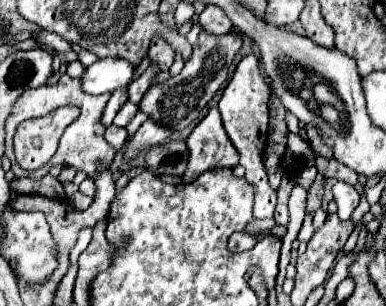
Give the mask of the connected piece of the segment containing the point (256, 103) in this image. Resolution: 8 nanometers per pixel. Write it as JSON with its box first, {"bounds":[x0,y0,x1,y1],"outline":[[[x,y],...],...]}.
{"bounds":[219,55,277,219],"outline":[[[247,55],[239,61],[233,79],[229,81],[229,85],[225,87],[221,101],[219,101],[219,111],[223,117],[223,125],[225,131],[231,139],[231,143],[235,145],[235,149],[239,151],[241,157],[241,165],[247,169],[245,179],[249,183],[255,185],[255,205],[253,205],[253,215],[257,219],[265,219],[265,217],[273,217],[275,211],[275,203],[277,203],[277,191],[269,185],[267,181],[267,173],[265,173],[265,165],[263,165],[263,151],[267,145],[267,123],[269,123],[269,115],[267,115],[267,99],[269,99],[269,87],[263,81],[263,77],[259,75],[259,65],[257,65],[257,55]]]}

